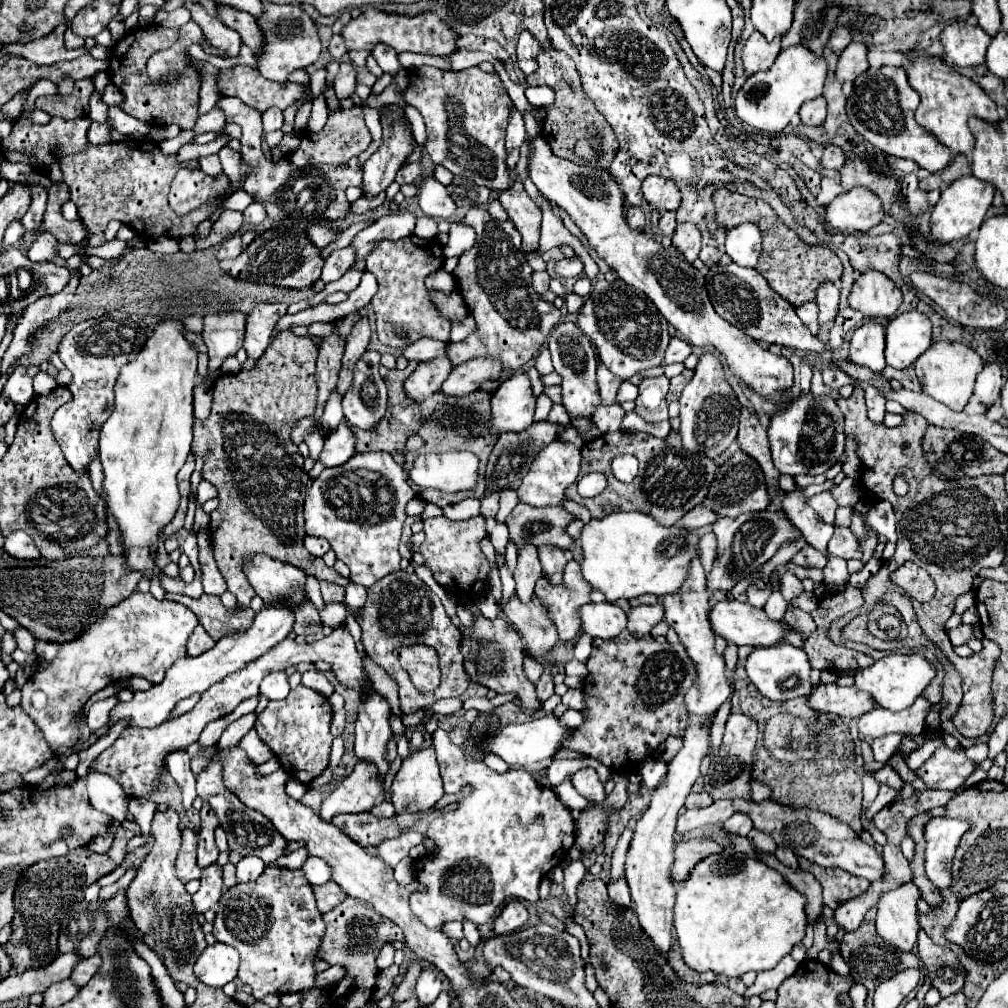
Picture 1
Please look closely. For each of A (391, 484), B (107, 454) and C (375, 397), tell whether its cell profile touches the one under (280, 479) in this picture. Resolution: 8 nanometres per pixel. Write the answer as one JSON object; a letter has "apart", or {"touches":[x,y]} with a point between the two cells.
{"A":{"touches":[303,508]},"B":{"touches":[192,438]},"C":"apart"}

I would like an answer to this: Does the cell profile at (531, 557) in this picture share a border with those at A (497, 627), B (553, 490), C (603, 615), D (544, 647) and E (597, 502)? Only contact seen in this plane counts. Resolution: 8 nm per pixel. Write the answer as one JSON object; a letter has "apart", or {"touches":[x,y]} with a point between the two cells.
{"A":"apart","B":"apart","C":"apart","D":{"touches":[522,602]},"E":"apart"}

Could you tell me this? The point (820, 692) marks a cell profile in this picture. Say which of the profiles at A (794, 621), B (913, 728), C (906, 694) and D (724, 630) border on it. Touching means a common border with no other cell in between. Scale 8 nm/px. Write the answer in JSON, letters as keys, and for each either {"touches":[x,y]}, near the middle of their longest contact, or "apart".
{"A":"apart","B":{"touches":[864,713]},"C":{"touches":[867,693]},"D":"apart"}

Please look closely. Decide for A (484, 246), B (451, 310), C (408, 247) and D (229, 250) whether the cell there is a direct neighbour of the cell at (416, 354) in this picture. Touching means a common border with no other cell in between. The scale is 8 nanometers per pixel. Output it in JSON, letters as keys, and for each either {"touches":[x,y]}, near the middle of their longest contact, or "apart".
{"A":{"touches":[446,349]},"B":"apart","C":{"touches":[424,337]},"D":"apart"}

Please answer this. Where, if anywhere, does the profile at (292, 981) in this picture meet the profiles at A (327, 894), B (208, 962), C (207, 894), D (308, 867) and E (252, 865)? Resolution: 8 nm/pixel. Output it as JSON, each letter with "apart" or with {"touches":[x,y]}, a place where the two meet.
{"A":{"touches":[315,900]},"B":{"touches":[237,951]},"C":{"touches":[219,898]},"D":{"touches":[305,878]},"E":{"touches":[255,878]}}

